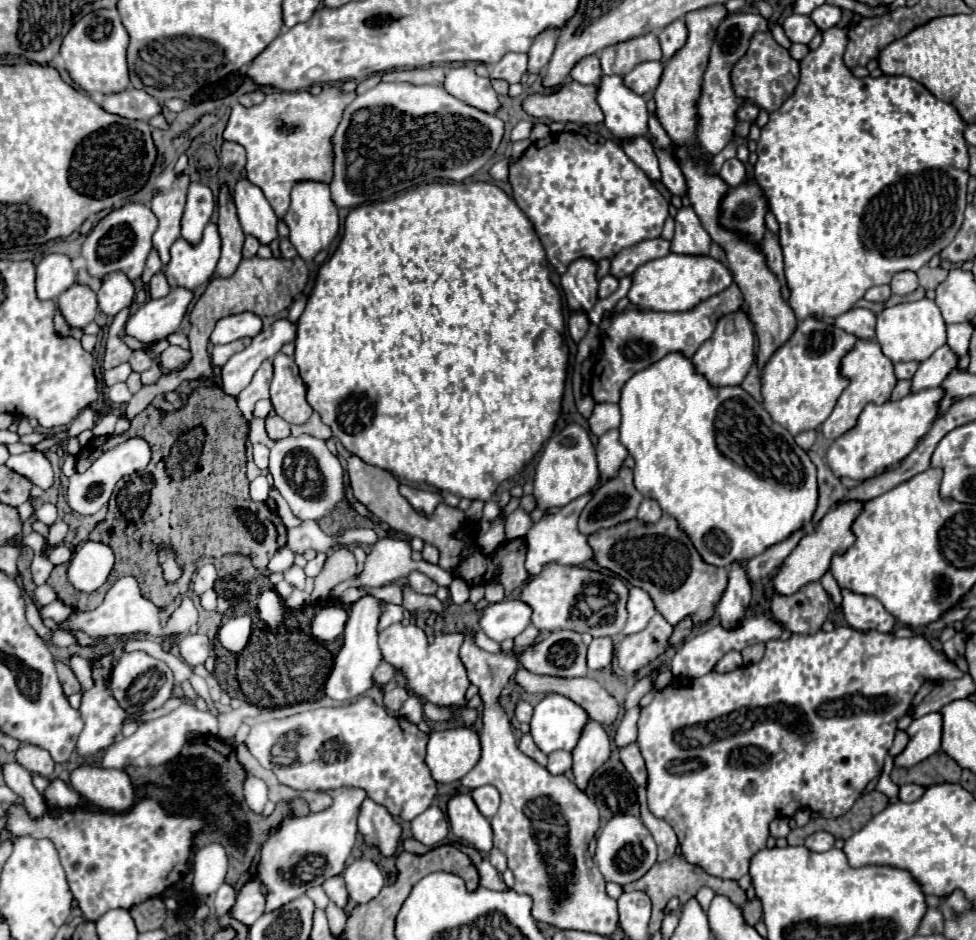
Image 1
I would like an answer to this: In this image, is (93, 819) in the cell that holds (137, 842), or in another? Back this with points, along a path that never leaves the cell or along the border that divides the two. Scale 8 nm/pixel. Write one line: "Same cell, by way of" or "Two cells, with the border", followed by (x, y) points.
Same cell, by way of (131, 840)

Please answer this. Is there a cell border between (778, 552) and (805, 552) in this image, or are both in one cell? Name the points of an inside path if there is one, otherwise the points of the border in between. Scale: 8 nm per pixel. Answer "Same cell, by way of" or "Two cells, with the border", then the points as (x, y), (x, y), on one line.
Two cells, with the border (778, 569), (781, 567), (782, 561), (785, 561), (786, 557), (797, 547), (798, 541), (801, 541), (801, 538), (805, 536), (808, 528)

